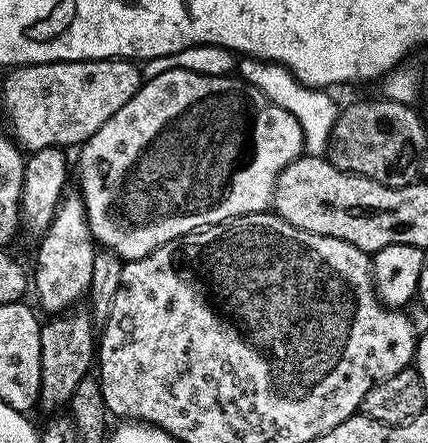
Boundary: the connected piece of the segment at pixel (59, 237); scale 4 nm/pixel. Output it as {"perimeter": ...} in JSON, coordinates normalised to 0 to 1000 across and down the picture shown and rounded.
{"perimeter":[[[185,440],[152,442],[131,467],[131,490],[121,499],[121,510],[105,521],[100,535],[91,537],[93,564],[84,571],[84,616],[79,607],[79,661],[93,677],[91,695],[105,698],[105,709],[138,711],[166,700],[180,686],[187,668],[192,673],[208,659],[213,648],[213,623],[217,619],[217,596],[229,564],[227,546],[215,540],[215,524],[206,510],[206,481],[196,472],[196,447]]]}

